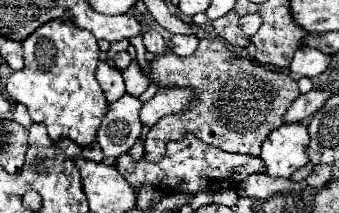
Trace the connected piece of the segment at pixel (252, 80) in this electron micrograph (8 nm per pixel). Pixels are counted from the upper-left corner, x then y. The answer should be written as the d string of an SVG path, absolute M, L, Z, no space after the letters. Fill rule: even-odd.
M201 39L195 53L189 57L163 53L145 67L139 65L139 69L149 77L151 83L157 85L157 89L189 87L195 91L193 103L185 111L165 115L149 129L143 155L147 161L159 161L163 157L165 139L179 139L185 133L193 133L203 143L223 151L257 157L261 143L271 131L283 125L283 113L299 97L295 79L273 71L267 65L259 65L253 59L235 57L217 39Z

